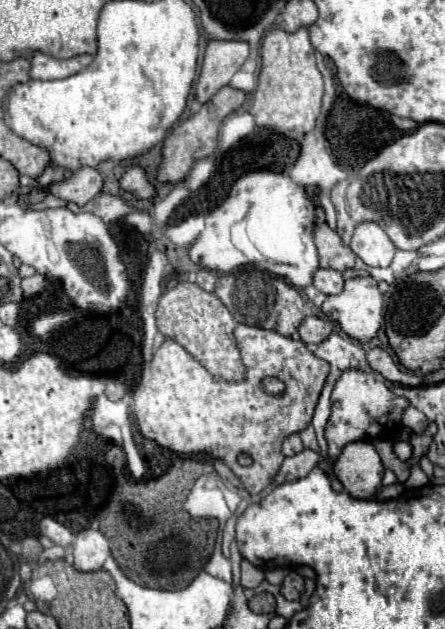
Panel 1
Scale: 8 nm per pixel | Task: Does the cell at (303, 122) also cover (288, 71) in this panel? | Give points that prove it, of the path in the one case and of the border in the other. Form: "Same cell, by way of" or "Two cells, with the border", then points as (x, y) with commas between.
Same cell, by way of (307, 95)

